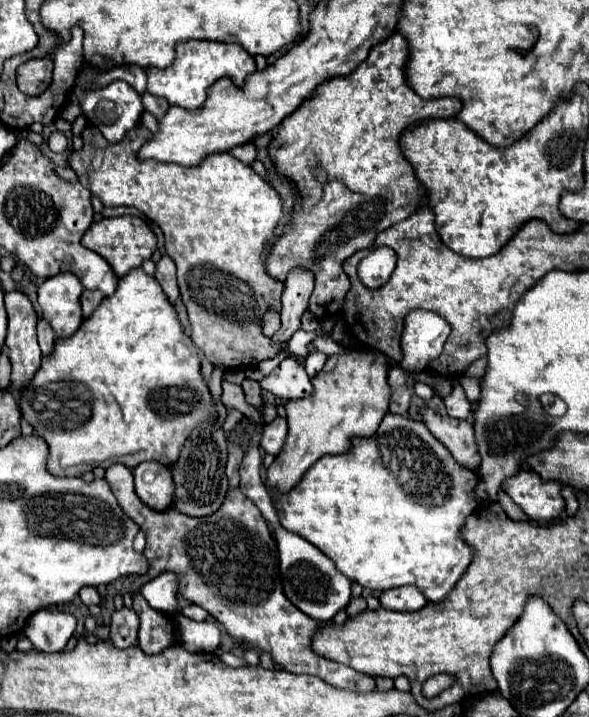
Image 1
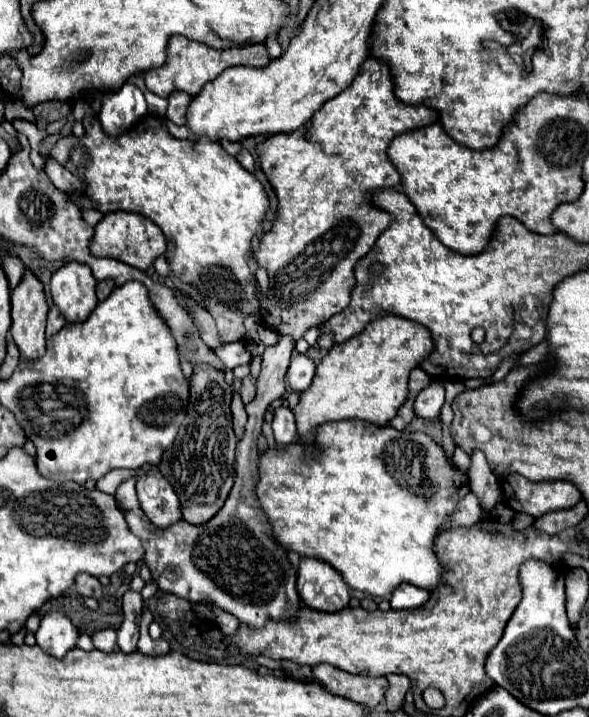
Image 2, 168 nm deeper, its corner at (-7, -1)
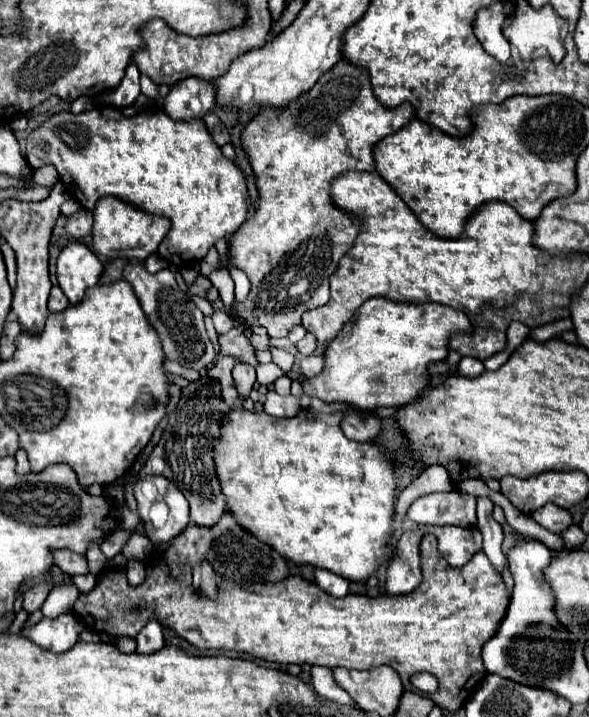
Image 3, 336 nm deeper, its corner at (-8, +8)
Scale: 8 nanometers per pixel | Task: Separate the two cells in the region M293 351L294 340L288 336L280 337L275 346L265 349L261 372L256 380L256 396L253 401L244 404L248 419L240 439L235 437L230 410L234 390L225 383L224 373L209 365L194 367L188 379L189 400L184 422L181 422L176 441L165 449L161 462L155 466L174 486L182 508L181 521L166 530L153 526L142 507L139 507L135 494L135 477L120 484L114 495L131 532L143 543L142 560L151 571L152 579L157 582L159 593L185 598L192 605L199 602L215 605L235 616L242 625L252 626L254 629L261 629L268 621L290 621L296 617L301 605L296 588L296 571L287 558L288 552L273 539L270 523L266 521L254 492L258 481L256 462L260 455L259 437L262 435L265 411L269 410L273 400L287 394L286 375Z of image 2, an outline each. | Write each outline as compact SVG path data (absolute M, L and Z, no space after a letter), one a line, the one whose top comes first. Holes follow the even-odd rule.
M280 337L275 346L265 349L262 354L261 372L256 380L256 396L253 401L244 404L248 419L242 438L238 439L235 450L235 480L227 499L216 516L200 526L189 524L181 520L166 530L156 528L149 522L142 507L139 507L137 494L135 494L135 477L131 477L117 487L114 498L119 509L123 511L131 532L143 543L144 556L142 560L151 571L151 577L158 584L159 593L168 593L181 598L194 605L204 603L215 605L239 619L242 625L261 629L268 621L290 621L296 617L300 609L300 595L296 588L296 571L289 558L288 552L273 539L270 523L266 521L259 501L255 496L255 486L258 481L257 457L259 452L259 437L262 435L261 426L265 422L265 411L269 410L271 402L287 394L286 375L294 351L294 340L291 337Z
M209 365L196 366L192 372L188 379L189 400L184 422L181 422L176 441L165 449L161 462L155 467L174 486L182 508L182 519L194 526L200 526L216 516L232 490L235 480L234 463L238 439L235 437L230 410L234 390L225 383L224 373Z

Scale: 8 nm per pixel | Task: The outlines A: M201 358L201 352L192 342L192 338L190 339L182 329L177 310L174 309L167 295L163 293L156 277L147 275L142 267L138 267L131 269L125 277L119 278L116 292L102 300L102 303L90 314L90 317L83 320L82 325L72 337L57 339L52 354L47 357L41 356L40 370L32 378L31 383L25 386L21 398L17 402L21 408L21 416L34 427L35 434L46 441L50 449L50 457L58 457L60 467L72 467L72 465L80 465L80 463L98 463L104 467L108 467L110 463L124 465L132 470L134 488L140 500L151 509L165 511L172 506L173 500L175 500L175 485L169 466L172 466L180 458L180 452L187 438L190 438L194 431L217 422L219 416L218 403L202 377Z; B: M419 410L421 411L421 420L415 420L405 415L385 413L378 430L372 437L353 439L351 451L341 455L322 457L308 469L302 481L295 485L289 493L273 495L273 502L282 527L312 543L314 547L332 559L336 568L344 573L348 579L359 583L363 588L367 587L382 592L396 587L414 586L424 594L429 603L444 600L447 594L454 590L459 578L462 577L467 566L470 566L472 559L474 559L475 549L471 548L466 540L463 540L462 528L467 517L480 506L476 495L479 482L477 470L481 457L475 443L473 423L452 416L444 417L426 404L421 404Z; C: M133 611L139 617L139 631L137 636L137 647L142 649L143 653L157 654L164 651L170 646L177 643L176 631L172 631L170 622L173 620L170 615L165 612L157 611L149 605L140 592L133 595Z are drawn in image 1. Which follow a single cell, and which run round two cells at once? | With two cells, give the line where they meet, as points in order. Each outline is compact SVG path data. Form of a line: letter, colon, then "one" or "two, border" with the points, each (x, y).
A: two, border (168, 466), (155, 460), (145, 460), (133, 470)
B: two, border (421, 420), (429, 432), (447, 448), (459, 463), (476, 470)
C: one

